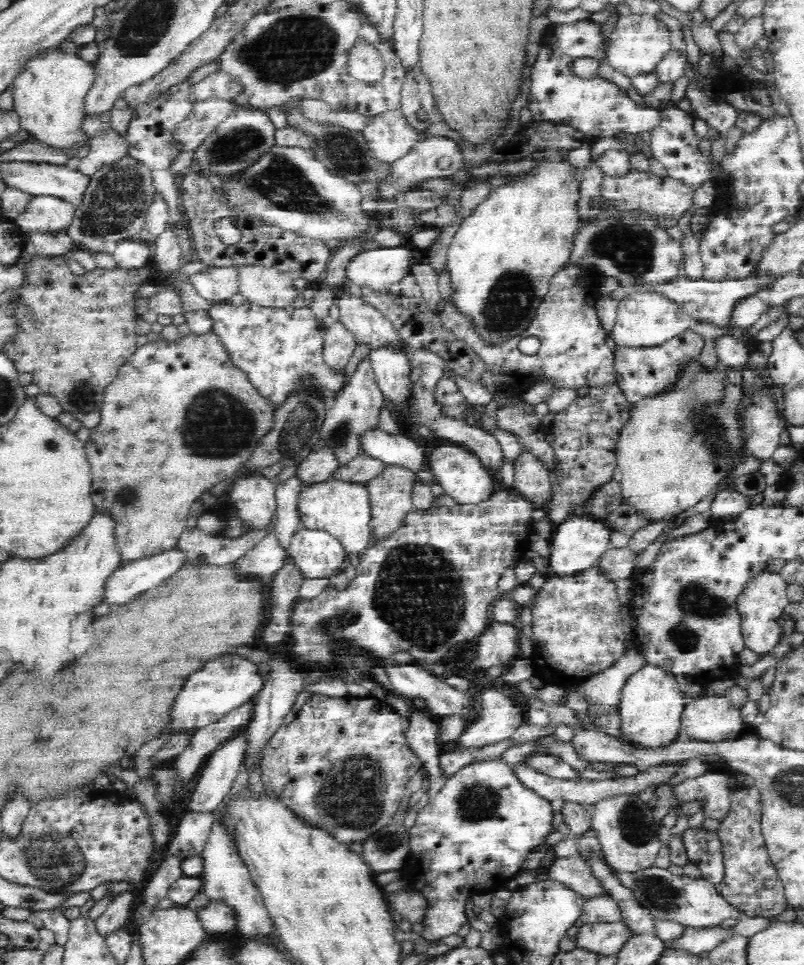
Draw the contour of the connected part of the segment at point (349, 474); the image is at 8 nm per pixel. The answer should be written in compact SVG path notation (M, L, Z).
M358 454L331 472L329 479L365 483L373 476L378 475L383 466L381 460Z

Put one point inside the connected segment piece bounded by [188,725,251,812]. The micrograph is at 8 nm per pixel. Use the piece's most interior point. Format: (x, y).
(216, 778)

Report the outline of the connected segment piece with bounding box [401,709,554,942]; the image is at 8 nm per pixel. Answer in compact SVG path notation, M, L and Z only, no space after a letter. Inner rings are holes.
M414 710L410 714L408 744L420 760L420 765L430 774L428 801L417 813L414 825L408 831L409 861L402 868L405 879L417 893L425 899L422 923L422 938L434 942L457 933L463 928L468 916L468 902L478 893L494 893L506 888L507 881L521 871L528 852L538 849L551 827L554 805L535 792L528 790L516 778L509 765L503 760L477 760L455 770L452 774L440 775L441 748L438 736L442 718L428 710Z

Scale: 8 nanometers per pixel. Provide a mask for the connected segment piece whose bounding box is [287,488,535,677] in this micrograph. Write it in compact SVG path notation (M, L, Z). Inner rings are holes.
M509 488L502 491L494 491L490 496L485 497L479 503L458 503L453 500L452 496L444 493L440 496L435 496L432 506L427 509L412 507L404 514L402 520L397 527L389 532L387 535L378 537L370 548L365 548L360 554L359 565L357 566L356 577L348 582L344 590L338 590L334 585L329 584L326 589L316 598L307 600L306 598L299 598L292 606L289 614L290 626L290 642L288 643L288 650L294 656L294 661L304 664L304 667L313 670L326 670L326 672L335 673L339 676L346 676L346 666L342 664L342 656L346 658L350 654L350 650L360 652L360 656L372 660L375 664L379 665L384 661L390 660L392 654L397 652L406 652L414 661L415 665L422 668L429 668L437 664L444 664L446 656L450 656L450 652L458 648L458 644L470 644L484 633L492 624L492 606L498 602L502 597L501 592L498 591L498 582L500 576L514 564L514 562L524 560L524 554L529 550L528 536L532 532L529 526L530 516L535 506L529 501L524 499L514 490ZM438 578L446 580L446 584L438 586Z

